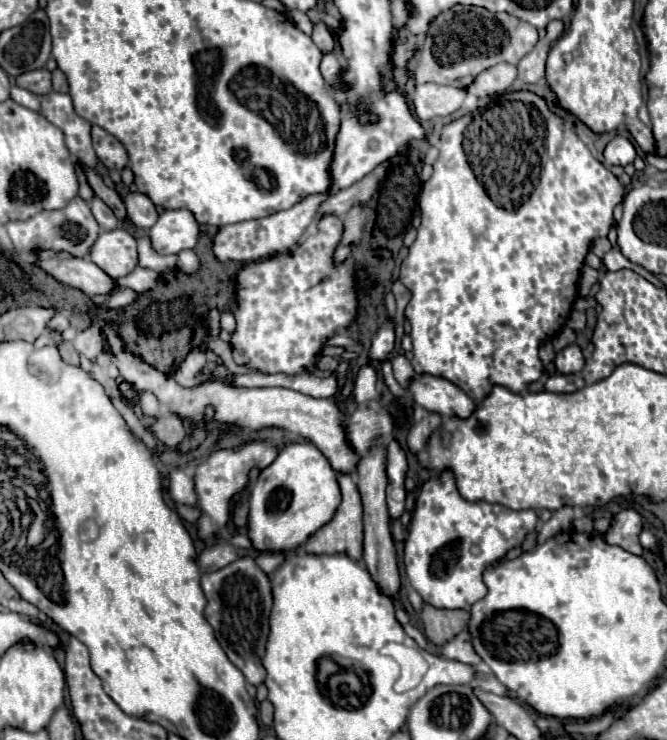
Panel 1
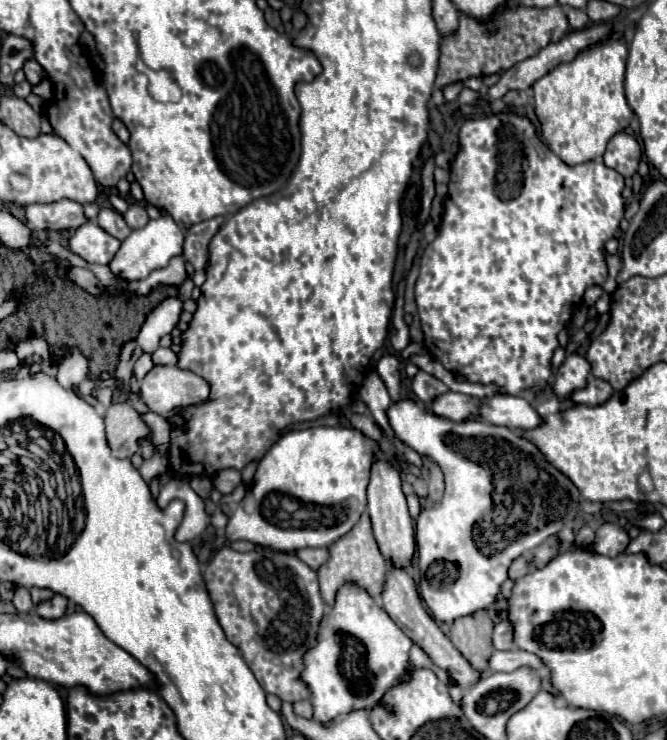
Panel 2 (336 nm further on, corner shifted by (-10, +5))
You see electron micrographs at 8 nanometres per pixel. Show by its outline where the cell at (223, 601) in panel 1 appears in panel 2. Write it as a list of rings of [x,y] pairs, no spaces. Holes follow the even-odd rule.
[[[223,546],[219,552],[215,552],[215,556],[211,558],[211,562],[205,566],[203,570],[203,578],[205,578],[205,584],[207,584],[207,590],[209,590],[209,596],[213,600],[213,606],[215,606],[215,612],[217,612],[217,618],[219,618],[219,624],[223,626],[227,638],[239,648],[241,656],[245,658],[247,666],[251,668],[251,672],[255,674],[257,682],[261,684],[261,688],[267,692],[267,694],[273,694],[277,696],[279,700],[283,702],[297,702],[297,700],[305,700],[309,696],[305,684],[301,684],[297,678],[299,678],[299,672],[303,668],[303,652],[307,648],[311,648],[311,644],[315,644],[315,632],[317,632],[317,626],[319,626],[319,620],[323,618],[323,598],[319,594],[319,584],[317,584],[317,574],[315,570],[311,570],[307,564],[303,564],[295,554],[285,554],[285,552],[275,552],[275,550],[251,550],[251,552],[235,552],[231,550],[229,546]]]

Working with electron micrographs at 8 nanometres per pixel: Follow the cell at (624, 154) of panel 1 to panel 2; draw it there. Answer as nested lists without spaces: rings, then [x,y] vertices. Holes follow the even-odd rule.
[[[625,132],[615,134],[609,144],[607,144],[607,152],[603,156],[605,164],[613,170],[617,170],[623,176],[633,176],[637,172],[639,160],[641,160],[641,146],[639,142]]]

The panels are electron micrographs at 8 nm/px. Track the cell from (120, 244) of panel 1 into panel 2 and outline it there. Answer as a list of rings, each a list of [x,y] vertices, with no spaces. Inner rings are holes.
[[[87,222],[77,228],[69,240],[69,248],[93,264],[109,264],[119,250],[121,242],[107,234],[97,222]]]

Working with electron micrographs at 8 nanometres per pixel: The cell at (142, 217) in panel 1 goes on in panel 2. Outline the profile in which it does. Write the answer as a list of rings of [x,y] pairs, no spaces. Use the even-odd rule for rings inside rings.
[[[133,204],[125,212],[125,220],[127,220],[127,224],[131,228],[143,228],[143,224],[149,222],[149,216],[147,216],[147,212],[145,212],[145,208],[141,204]]]

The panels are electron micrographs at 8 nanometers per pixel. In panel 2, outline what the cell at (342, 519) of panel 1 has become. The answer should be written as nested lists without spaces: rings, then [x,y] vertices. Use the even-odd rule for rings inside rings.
[[[363,512],[361,520],[345,536],[341,536],[339,540],[335,540],[329,546],[329,560],[317,570],[321,596],[331,606],[331,600],[335,600],[335,592],[337,592],[339,584],[355,582],[355,584],[365,588],[375,598],[383,590],[383,576],[385,576],[387,568],[389,568],[389,564],[385,562],[385,558],[383,558],[383,554],[381,554],[381,550],[377,546],[377,540],[375,540],[373,530],[371,530],[369,514]]]

